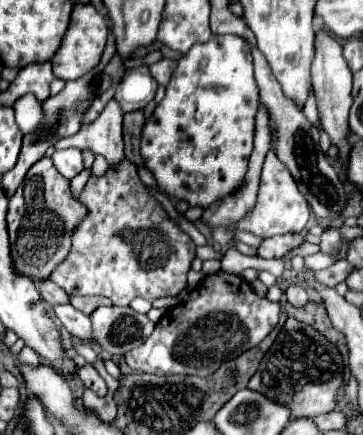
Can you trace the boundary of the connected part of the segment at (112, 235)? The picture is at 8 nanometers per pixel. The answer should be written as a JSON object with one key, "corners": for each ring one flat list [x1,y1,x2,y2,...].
{"corners":[[124,160,118,172,108,170,102,178,90,176,80,194,80,202,88,208,88,216,78,224,72,236,72,250,68,258,50,276,60,288,64,288,70,296,106,296,118,306,128,306,136,296,154,302,156,298,176,296,186,288,186,274,196,258,196,244,174,220,170,220,162,204,142,184,138,168,132,162]]}

